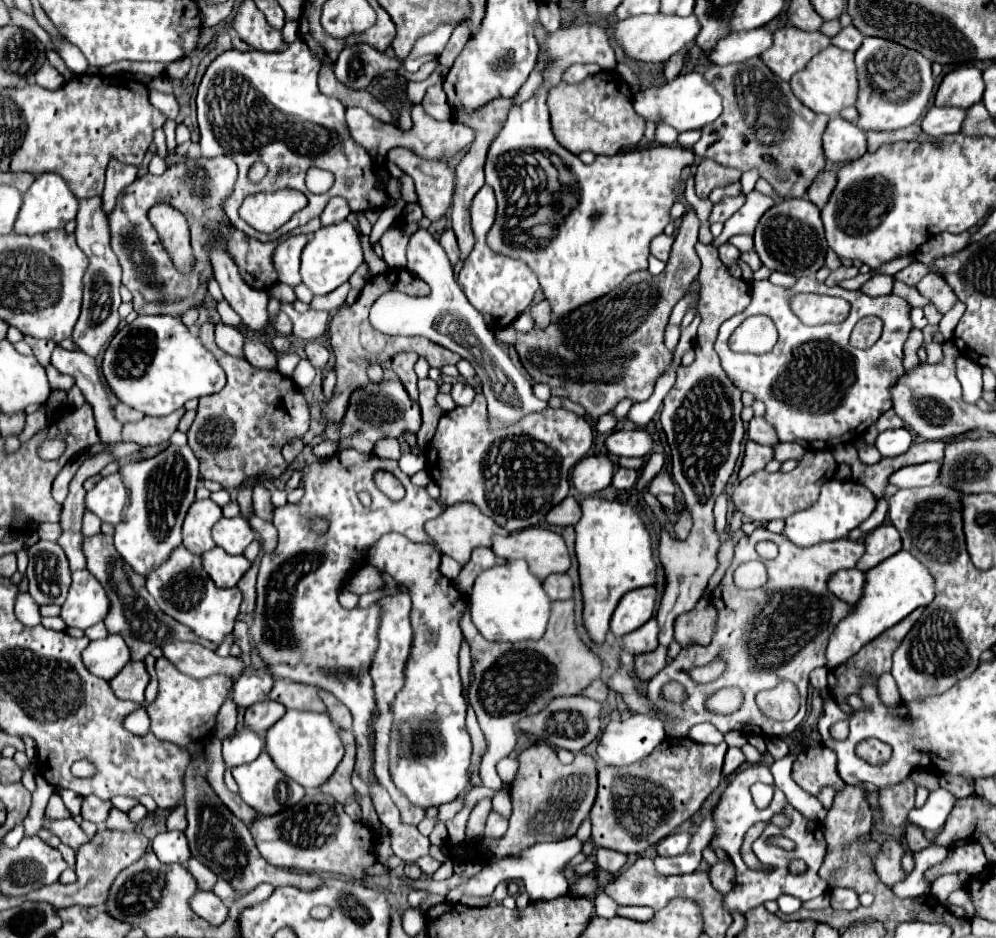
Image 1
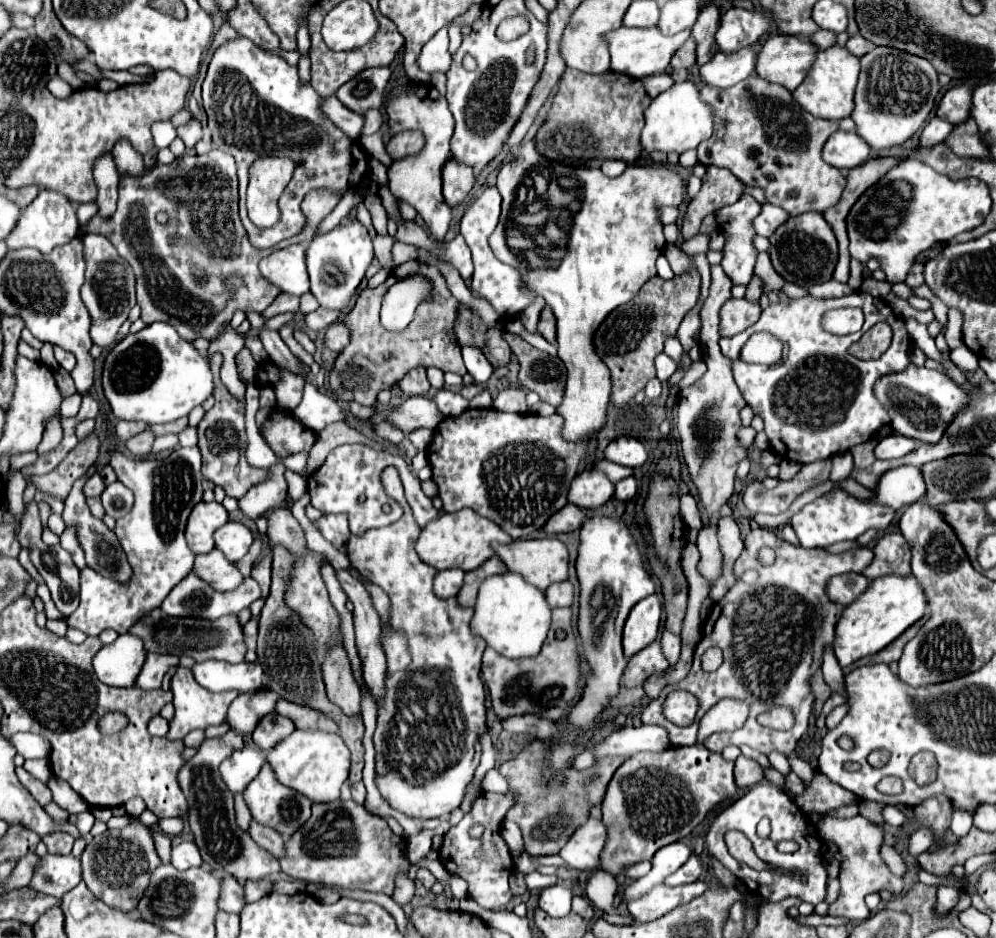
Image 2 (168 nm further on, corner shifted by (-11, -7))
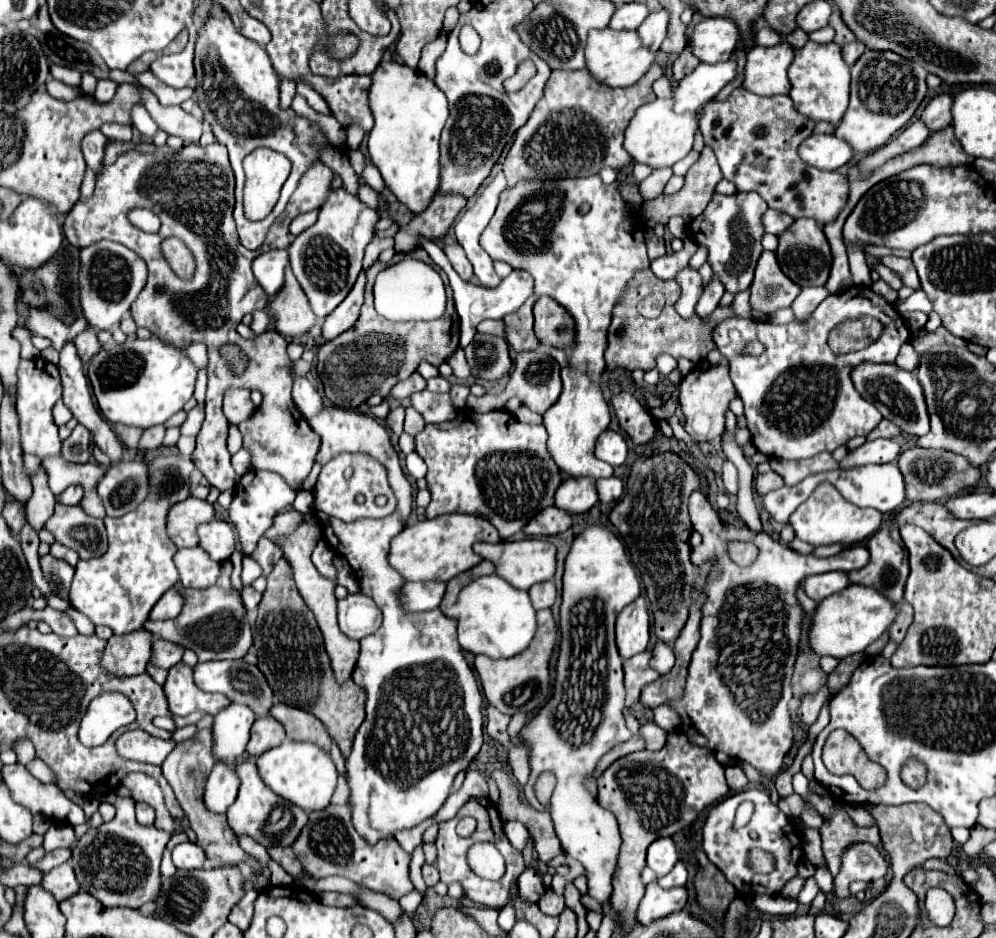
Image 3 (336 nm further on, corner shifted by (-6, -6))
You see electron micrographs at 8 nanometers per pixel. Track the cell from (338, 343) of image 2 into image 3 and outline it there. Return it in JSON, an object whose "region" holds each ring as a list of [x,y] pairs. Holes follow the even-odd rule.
{"region":[[[366,270],[360,272],[354,288],[350,290],[350,294],[346,296],[346,300],[342,300],[342,304],[330,312],[330,316],[324,318],[322,322],[322,338],[324,340],[332,340],[338,334],[342,334],[344,330],[352,328],[358,320],[360,314],[360,306],[364,302],[364,286],[366,286]]]}

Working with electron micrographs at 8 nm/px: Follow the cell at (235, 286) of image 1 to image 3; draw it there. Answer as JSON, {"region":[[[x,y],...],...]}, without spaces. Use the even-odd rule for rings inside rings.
{"region":[[[294,376],[294,392],[292,392],[294,404],[296,408],[306,416],[314,416],[324,408],[324,402],[320,398],[320,394],[314,390],[314,386],[306,380],[306,378],[298,378]]]}

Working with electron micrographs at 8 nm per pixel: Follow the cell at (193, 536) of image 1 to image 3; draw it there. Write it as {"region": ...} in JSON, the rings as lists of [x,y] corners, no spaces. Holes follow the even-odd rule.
{"region":[[[188,496],[188,500],[182,500],[174,504],[168,512],[166,532],[168,538],[174,542],[176,548],[190,548],[198,544],[196,526],[210,522],[214,518],[214,506],[206,500],[198,500],[194,496]]]}

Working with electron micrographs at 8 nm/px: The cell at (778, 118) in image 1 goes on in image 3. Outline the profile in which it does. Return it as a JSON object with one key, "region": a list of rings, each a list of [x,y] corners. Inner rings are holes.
{"region":[[[736,88],[726,102],[710,100],[702,106],[702,110],[704,110],[704,116],[700,120],[700,130],[704,134],[704,142],[716,152],[718,166],[724,178],[734,182],[738,190],[742,192],[754,190],[768,202],[770,208],[782,210],[790,214],[792,218],[812,218],[820,226],[834,222],[838,214],[844,210],[844,206],[848,204],[848,178],[842,176],[840,172],[822,172],[818,168],[812,168],[804,164],[796,152],[798,144],[812,134],[816,124],[794,110],[790,96],[762,98],[744,88]]]}

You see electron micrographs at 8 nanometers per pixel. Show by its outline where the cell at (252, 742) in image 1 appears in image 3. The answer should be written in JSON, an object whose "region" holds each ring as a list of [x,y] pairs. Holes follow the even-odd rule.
{"region":[[[216,764],[204,788],[206,808],[214,814],[226,814],[228,806],[236,800],[236,794],[238,794],[238,776],[234,768]]]}

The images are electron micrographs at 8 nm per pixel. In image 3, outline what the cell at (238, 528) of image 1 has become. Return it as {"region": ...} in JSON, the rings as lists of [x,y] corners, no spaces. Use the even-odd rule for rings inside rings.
{"region":[[[212,520],[212,522],[200,524],[198,540],[200,540],[198,546],[202,550],[206,550],[206,554],[216,562],[230,558],[230,554],[236,548],[234,528],[230,522],[222,522],[222,520]]]}

